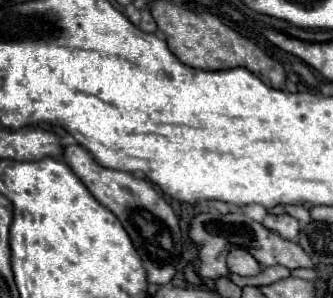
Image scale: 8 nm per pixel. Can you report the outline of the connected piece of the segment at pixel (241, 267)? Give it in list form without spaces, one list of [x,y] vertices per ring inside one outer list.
[[[234,248],[228,252],[228,270],[232,274],[240,274],[240,276],[256,276],[260,274],[260,264],[258,260],[248,254],[248,250],[244,248]]]

